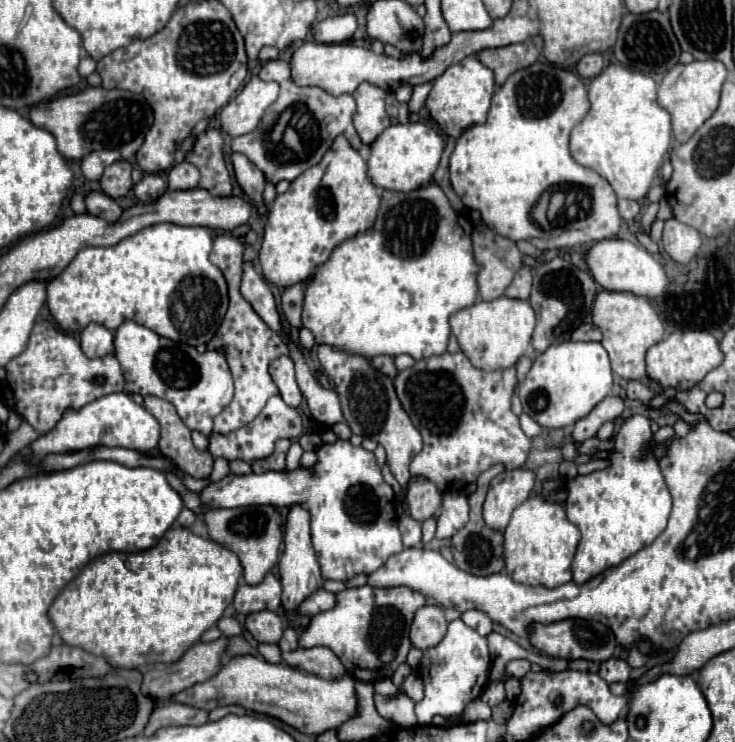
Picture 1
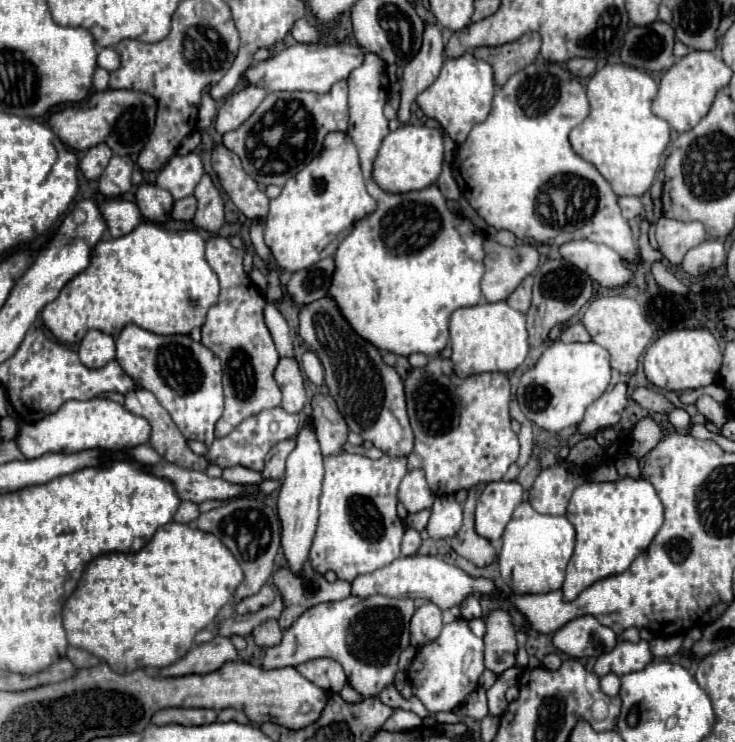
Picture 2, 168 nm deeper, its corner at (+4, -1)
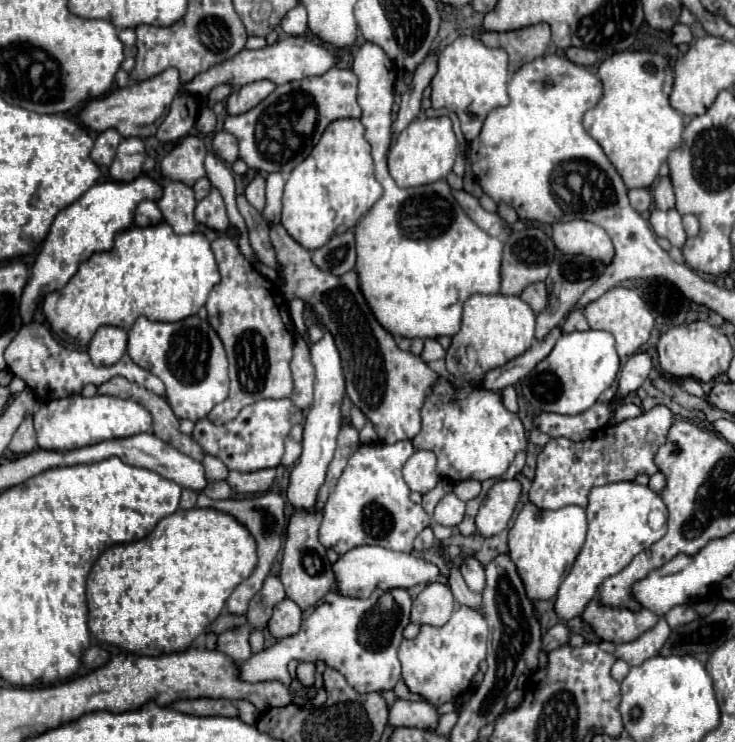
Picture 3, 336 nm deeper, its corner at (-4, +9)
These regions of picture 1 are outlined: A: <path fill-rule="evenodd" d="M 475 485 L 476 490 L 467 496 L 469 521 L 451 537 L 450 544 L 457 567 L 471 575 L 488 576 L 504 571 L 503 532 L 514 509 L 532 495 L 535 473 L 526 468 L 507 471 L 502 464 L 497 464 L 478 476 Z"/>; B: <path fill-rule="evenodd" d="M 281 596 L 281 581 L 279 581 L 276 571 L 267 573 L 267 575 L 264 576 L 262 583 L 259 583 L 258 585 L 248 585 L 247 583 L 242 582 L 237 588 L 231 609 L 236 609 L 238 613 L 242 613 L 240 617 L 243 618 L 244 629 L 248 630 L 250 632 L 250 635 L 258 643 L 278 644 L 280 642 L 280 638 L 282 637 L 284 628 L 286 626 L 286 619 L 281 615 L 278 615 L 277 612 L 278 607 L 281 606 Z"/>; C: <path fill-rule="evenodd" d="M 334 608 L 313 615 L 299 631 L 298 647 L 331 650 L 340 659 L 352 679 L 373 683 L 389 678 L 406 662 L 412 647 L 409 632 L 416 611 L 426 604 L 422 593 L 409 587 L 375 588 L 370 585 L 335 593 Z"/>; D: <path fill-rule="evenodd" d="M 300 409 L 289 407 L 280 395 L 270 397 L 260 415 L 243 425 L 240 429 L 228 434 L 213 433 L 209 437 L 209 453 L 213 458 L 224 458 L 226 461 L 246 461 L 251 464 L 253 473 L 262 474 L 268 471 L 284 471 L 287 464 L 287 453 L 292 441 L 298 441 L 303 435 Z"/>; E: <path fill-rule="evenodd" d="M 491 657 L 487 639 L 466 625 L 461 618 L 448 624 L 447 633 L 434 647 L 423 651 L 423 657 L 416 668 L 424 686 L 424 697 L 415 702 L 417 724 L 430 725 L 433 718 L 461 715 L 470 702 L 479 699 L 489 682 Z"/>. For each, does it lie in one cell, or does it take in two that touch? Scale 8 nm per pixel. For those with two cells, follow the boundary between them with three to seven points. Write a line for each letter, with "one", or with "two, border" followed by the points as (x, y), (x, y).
A: two, border (504, 470), (490, 481), (481, 509), (483, 521), (491, 528), (502, 532)
B: two, border (276, 612), (265, 609), (242, 617)
C: one
D: two, border (291, 441), (280, 438), (271, 453), (250, 463)
E: one

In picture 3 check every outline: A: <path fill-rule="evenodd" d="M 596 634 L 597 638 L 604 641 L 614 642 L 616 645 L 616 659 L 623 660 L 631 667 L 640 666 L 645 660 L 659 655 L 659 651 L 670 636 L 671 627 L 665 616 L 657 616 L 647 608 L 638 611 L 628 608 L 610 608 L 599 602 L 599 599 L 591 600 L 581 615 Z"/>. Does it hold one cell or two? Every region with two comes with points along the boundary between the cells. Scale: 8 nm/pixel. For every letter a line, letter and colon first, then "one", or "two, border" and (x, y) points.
A: two, border (659, 617), (650, 629), (632, 641), (616, 645)

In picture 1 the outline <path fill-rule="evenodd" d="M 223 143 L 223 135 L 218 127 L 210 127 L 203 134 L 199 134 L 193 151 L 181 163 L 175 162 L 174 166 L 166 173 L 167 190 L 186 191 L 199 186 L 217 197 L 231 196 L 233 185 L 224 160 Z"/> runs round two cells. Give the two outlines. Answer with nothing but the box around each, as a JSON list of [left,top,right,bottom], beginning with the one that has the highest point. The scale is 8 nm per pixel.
[[186,127,233,197],[166,161,201,191]]

